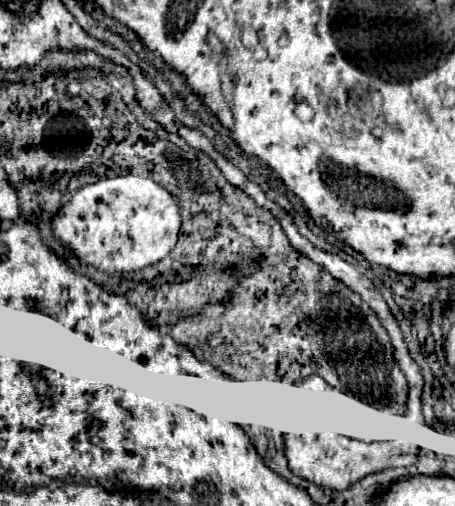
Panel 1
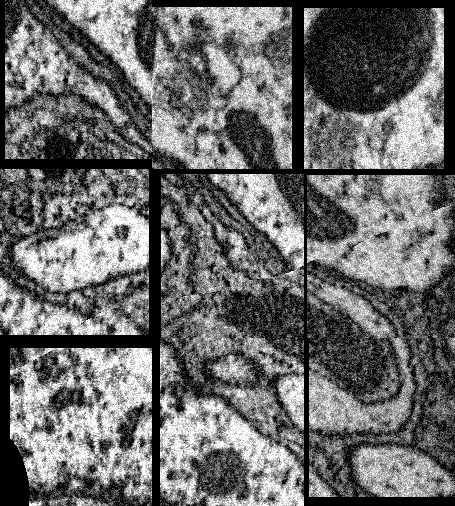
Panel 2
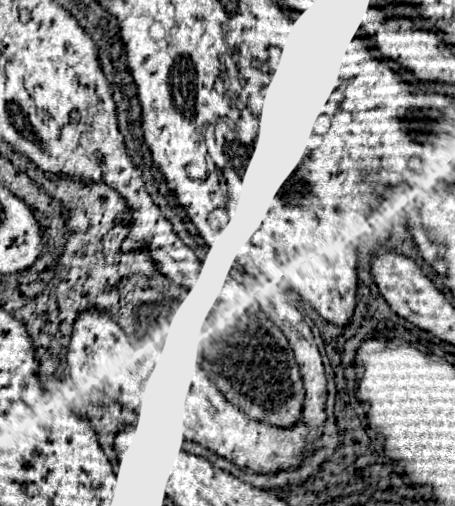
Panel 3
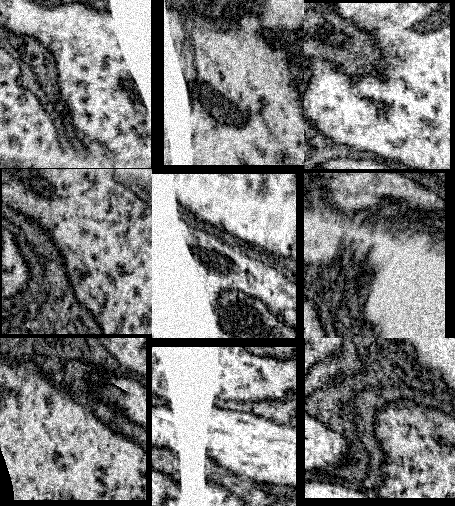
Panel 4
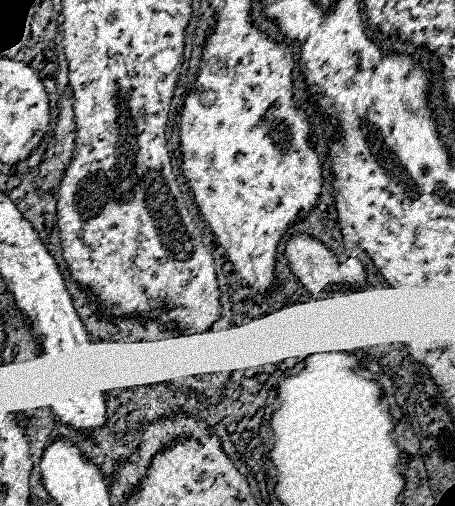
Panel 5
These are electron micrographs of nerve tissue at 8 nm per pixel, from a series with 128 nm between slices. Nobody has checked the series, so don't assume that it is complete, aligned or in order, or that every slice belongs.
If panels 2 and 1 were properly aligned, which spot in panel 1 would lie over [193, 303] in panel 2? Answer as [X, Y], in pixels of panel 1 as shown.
[164, 294]

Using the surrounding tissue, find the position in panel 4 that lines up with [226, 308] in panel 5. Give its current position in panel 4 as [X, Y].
[287, 291]

